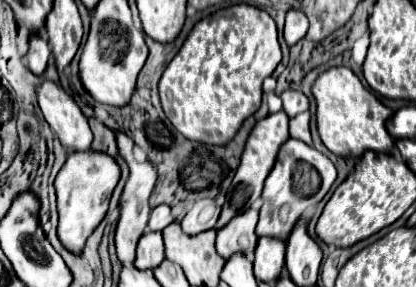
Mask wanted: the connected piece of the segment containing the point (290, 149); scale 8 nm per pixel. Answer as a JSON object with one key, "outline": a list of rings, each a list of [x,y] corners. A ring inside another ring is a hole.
{"outline":[[[288,138],[276,158],[276,164],[272,168],[272,172],[266,178],[264,184],[264,192],[262,192],[262,208],[260,208],[260,220],[258,220],[258,228],[256,234],[258,236],[270,236],[270,238],[280,238],[280,240],[288,240],[294,224],[306,214],[306,210],[320,202],[324,198],[324,194],[330,190],[330,186],[336,180],[336,168],[334,164],[320,154],[316,148],[304,144],[302,140],[296,138]],[[296,170],[300,170],[300,176],[314,176],[314,194],[312,196],[298,196],[294,190],[294,174]]]}

